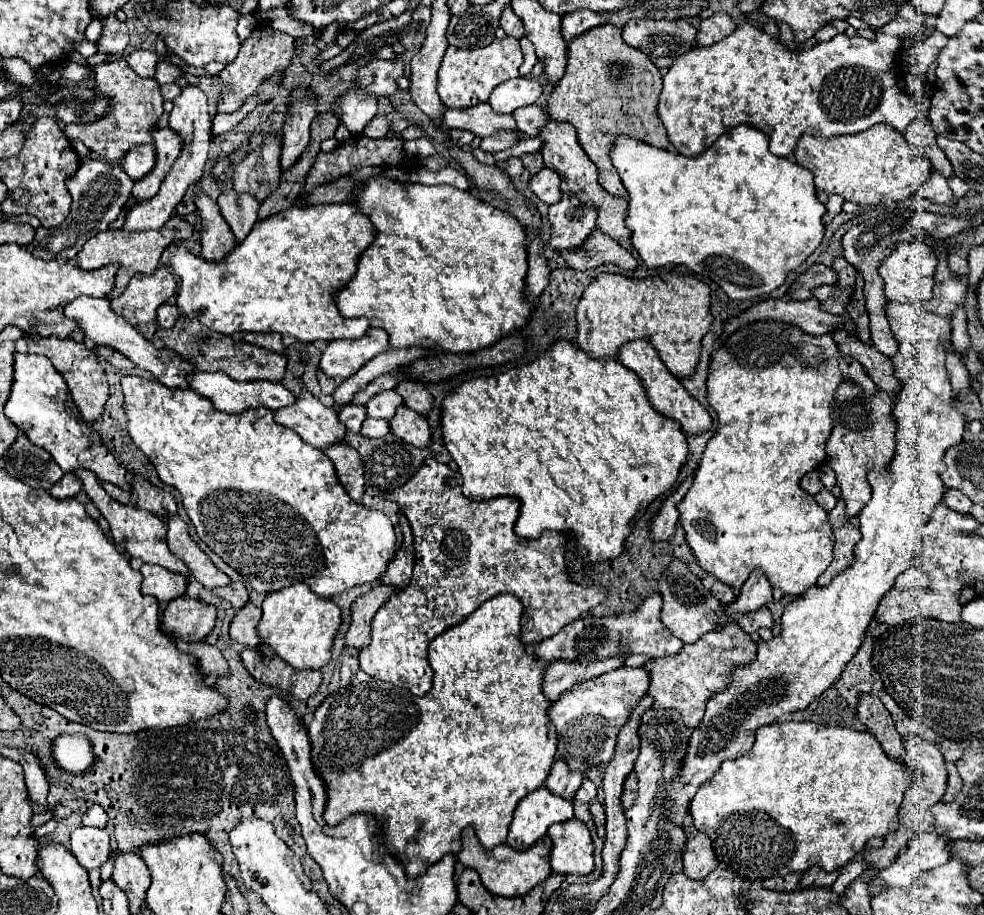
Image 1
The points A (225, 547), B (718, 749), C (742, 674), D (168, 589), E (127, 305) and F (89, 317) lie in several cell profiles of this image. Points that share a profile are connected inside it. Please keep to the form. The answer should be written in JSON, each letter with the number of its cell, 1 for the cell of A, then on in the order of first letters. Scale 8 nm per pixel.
{"A":1,"B":2,"C":2,"D":3,"E":4,"F":5}

